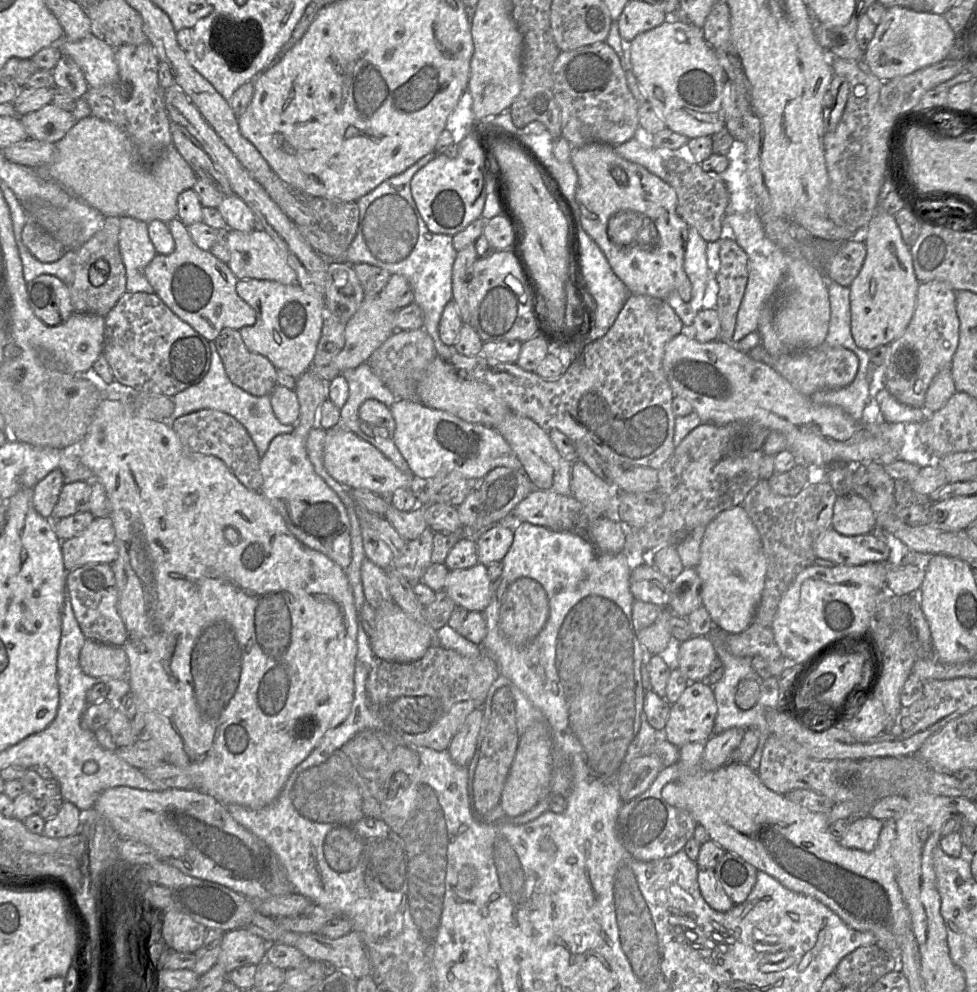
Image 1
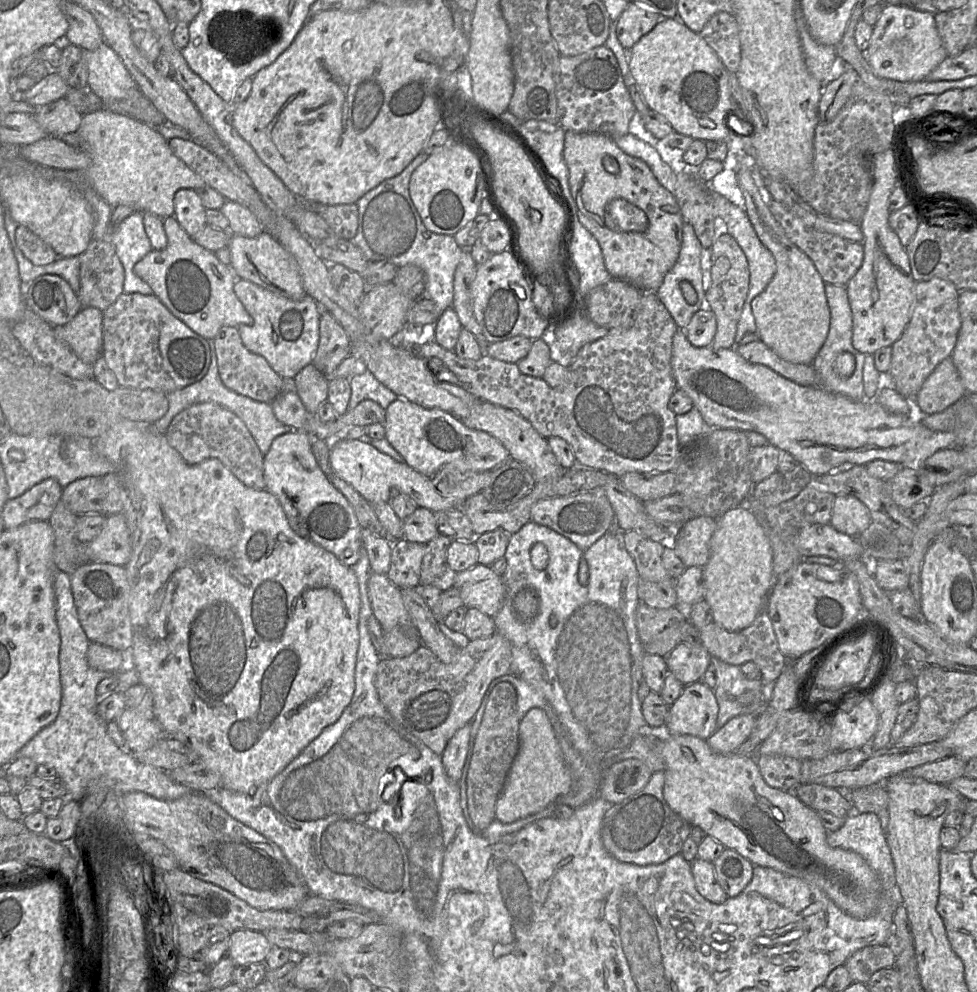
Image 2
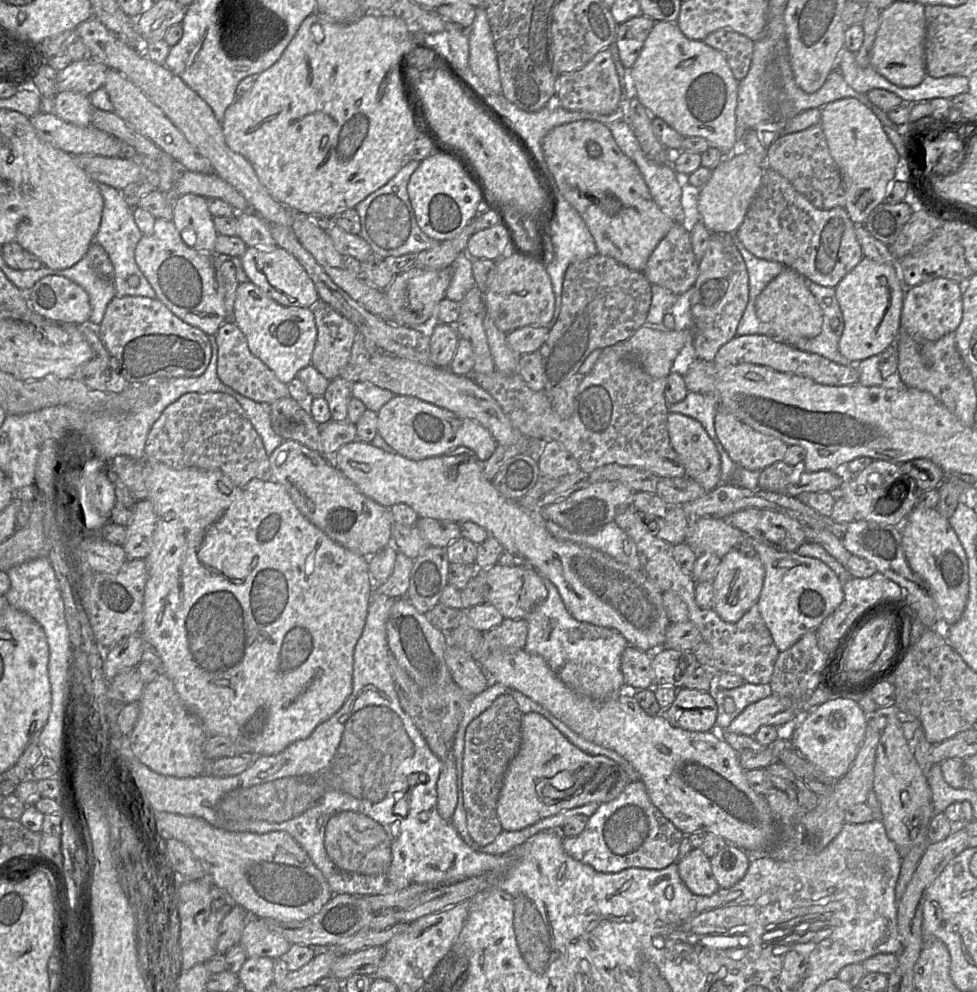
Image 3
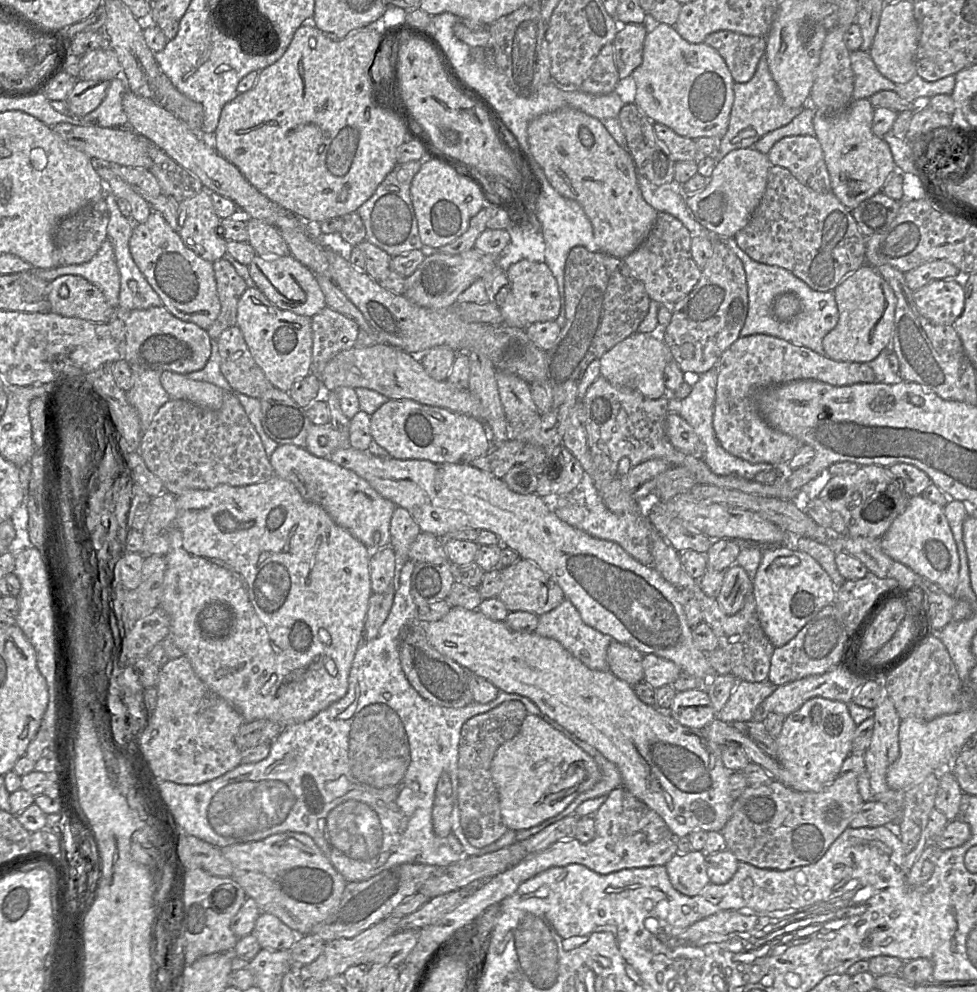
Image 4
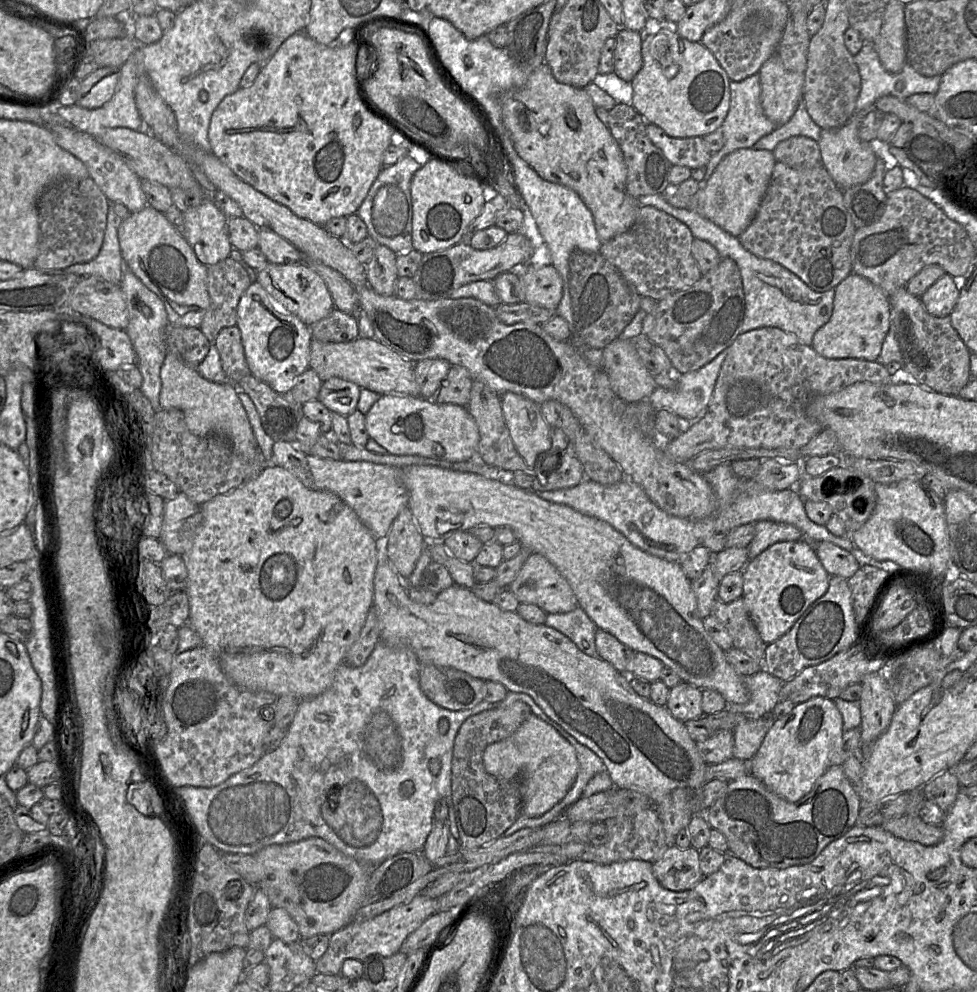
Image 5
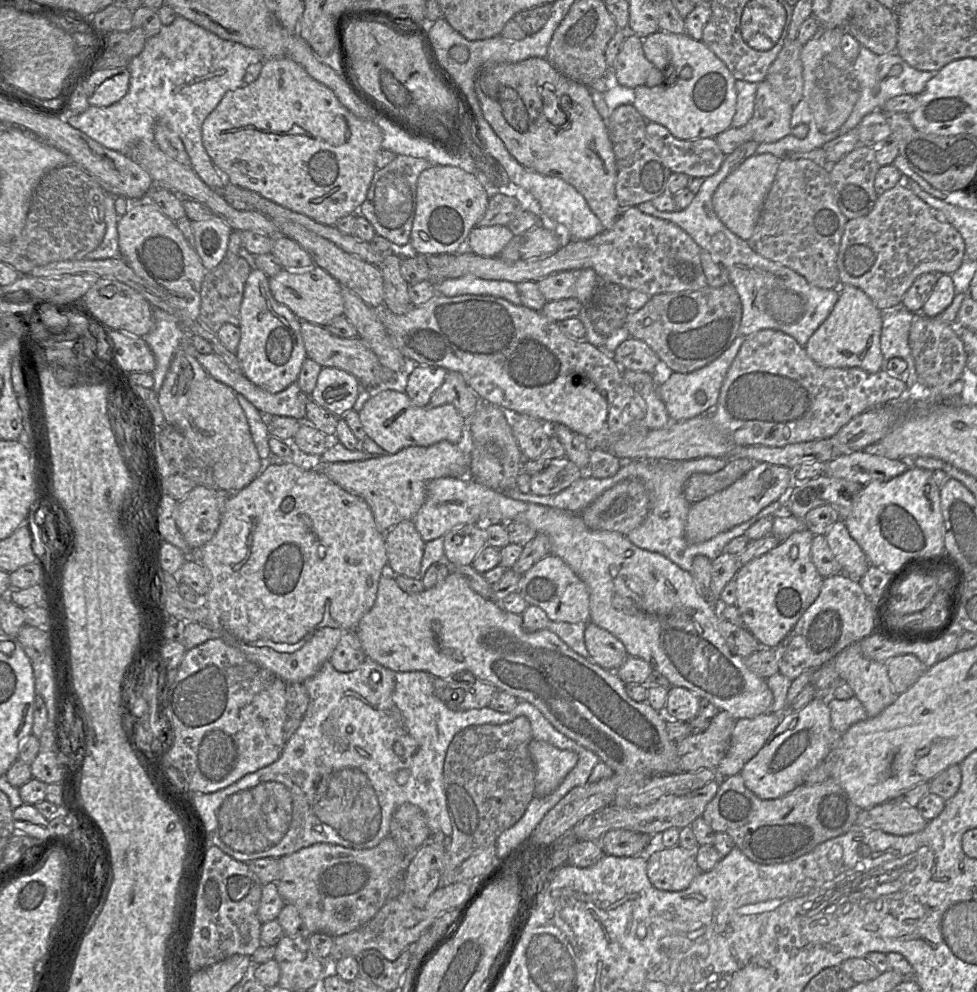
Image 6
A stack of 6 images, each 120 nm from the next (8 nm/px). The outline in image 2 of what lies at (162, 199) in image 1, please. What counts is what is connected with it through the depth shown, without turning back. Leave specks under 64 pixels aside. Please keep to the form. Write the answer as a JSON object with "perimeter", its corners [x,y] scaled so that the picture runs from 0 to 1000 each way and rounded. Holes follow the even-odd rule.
{"perimeter":[[[104,109],[86,115],[80,133],[93,158],[93,165],[87,174],[99,196],[116,210],[128,207],[163,220],[177,219],[178,198],[182,192],[204,192],[212,188],[201,173],[177,155],[172,143],[160,129],[149,124]]]}

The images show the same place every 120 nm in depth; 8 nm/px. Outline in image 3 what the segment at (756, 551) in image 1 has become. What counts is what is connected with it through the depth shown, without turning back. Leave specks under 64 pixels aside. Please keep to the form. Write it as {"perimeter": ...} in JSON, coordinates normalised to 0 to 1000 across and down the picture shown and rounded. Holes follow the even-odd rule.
{"perimeter":[[[754,553],[746,555],[738,563],[733,581],[729,585],[729,614],[742,627],[756,626],[771,610],[775,609],[782,580],[781,569],[775,560],[767,561]]]}

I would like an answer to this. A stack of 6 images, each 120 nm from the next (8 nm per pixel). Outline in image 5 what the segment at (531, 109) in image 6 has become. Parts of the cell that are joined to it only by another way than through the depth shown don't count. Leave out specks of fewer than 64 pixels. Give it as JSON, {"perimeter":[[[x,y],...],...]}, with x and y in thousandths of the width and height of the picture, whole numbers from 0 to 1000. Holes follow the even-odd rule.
{"perimeter":[[[557,63],[541,76],[532,91],[516,95],[514,123],[531,158],[555,180],[583,190],[593,197],[607,218],[616,245],[647,228],[656,207],[641,193],[642,169],[638,154],[623,129],[611,118],[609,107],[597,89],[571,83]]]}

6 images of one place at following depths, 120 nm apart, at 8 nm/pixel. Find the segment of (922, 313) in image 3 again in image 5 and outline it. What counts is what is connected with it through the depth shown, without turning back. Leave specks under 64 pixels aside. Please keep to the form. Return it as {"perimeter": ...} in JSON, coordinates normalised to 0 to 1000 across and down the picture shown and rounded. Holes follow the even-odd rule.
{"perimeter":[[[967,275],[942,298],[942,302],[953,318],[966,320],[972,318],[982,297],[975,278]]]}

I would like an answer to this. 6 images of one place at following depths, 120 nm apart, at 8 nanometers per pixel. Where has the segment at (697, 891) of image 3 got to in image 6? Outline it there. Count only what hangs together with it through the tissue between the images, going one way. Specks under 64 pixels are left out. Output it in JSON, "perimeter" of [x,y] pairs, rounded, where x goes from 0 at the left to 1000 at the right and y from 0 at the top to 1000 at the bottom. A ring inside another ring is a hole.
{"perimeter":[[[667,853],[661,861],[662,882],[667,892],[679,898],[698,898],[716,880],[711,860],[696,853]]]}

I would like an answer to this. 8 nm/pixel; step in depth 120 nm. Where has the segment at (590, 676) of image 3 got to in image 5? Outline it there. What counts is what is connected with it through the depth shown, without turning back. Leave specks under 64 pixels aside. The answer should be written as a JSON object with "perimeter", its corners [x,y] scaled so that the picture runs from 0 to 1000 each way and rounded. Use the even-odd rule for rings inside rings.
{"perimeter":[[[593,611],[580,618],[561,619],[557,630],[579,641],[596,658],[611,661],[609,640],[612,633]]]}

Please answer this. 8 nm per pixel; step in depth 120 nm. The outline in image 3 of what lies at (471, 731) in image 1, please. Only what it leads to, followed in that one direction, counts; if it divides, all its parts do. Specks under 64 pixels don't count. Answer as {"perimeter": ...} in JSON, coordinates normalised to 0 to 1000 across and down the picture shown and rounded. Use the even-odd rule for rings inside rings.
{"perimeter":[[[463,759],[452,766],[446,796],[447,818],[453,826],[462,828],[468,809],[467,770]]]}

